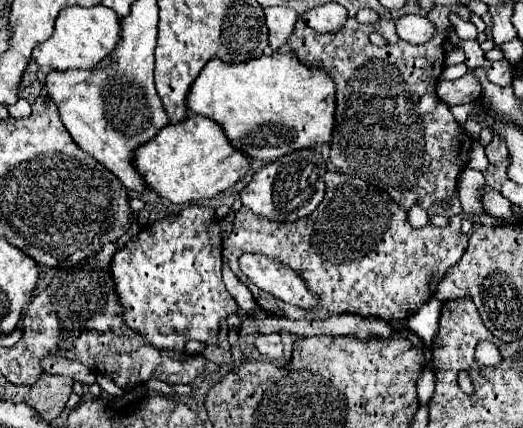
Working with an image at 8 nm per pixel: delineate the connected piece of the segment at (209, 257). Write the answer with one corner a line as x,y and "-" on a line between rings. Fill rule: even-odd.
192,205
192,207
186,207
182,209
176,217
172,219
160,219
160,221
154,221
150,225
146,225
140,233
136,233
124,249
118,249
112,257
112,263
110,263
110,275
114,279
114,285
116,285
116,293
118,293
118,301
122,305
122,319
126,321
126,325
134,331
138,331
140,335
144,335
156,349
160,351
174,351
174,353
186,353
186,343
196,339
196,341
212,341
218,337
220,329
222,329
222,321
228,319
230,315
236,315
238,313
238,305
234,301
234,297
226,291
226,285
222,281
222,229
220,229
220,219
216,217
216,211
210,209
210,207
198,207
198,205

